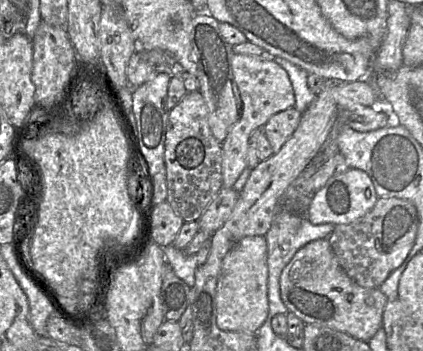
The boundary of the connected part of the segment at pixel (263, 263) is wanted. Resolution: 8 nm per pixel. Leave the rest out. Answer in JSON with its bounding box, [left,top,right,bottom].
[216,236,268,334]

